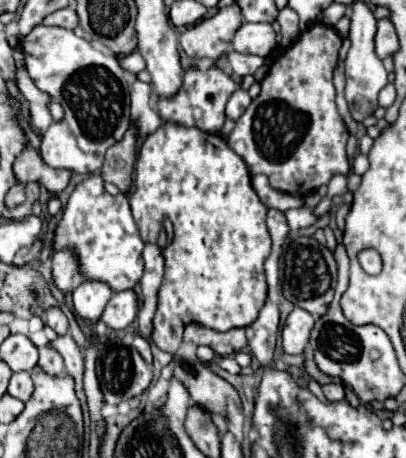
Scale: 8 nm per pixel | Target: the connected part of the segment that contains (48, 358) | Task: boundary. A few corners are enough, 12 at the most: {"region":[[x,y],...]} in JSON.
{"region":[[49,347],[39,349],[39,367],[59,377],[65,369],[61,357]]}

